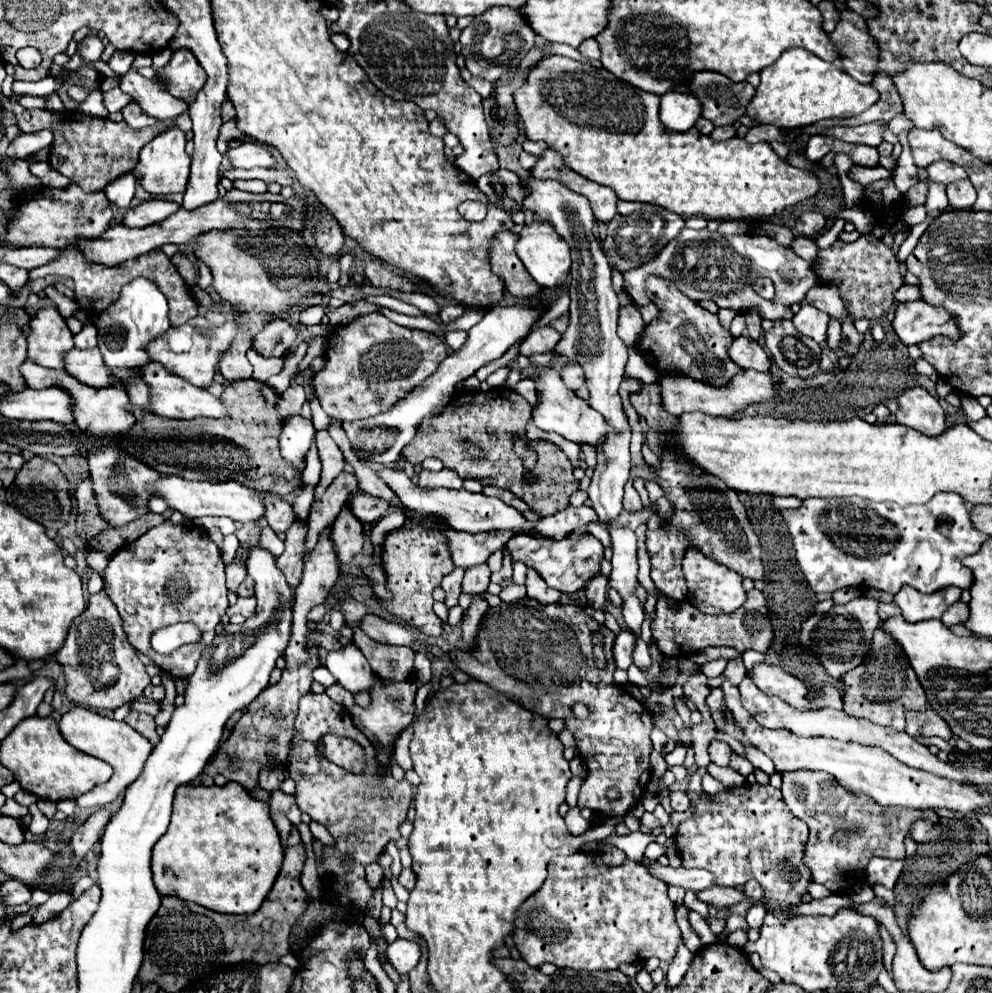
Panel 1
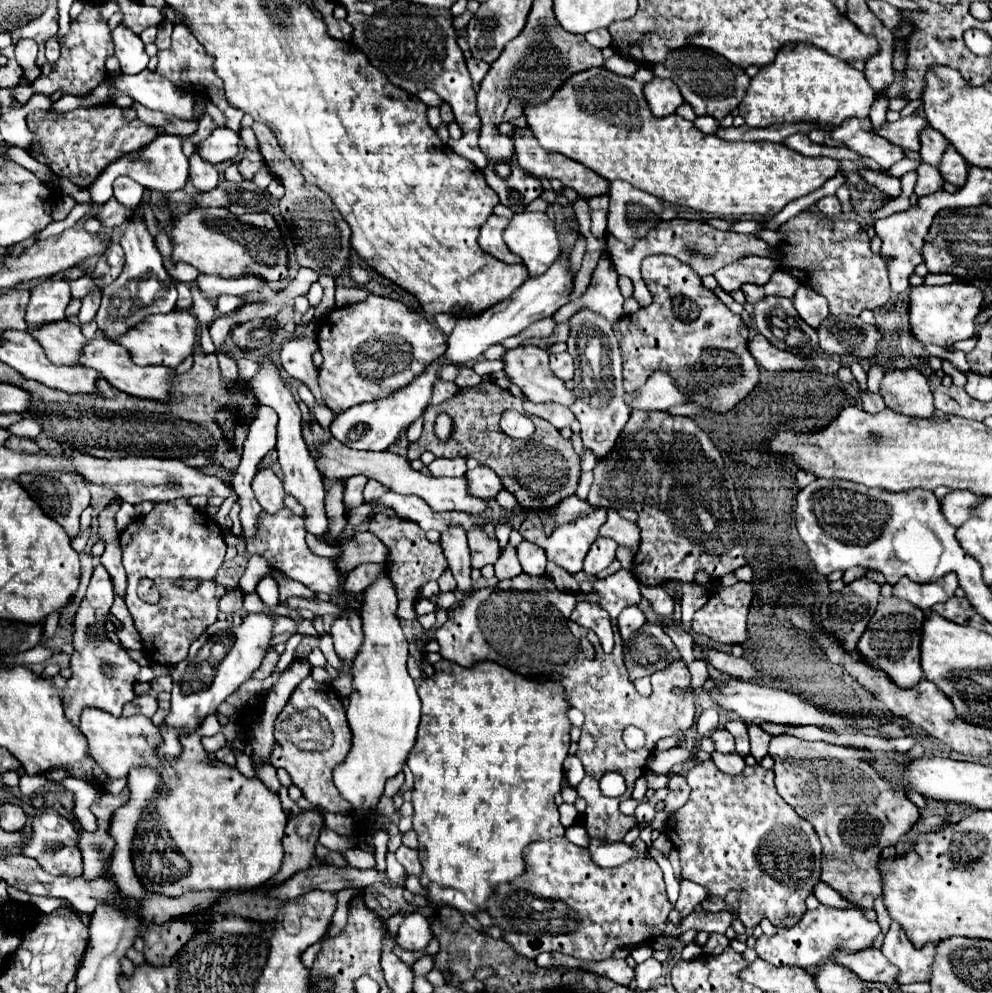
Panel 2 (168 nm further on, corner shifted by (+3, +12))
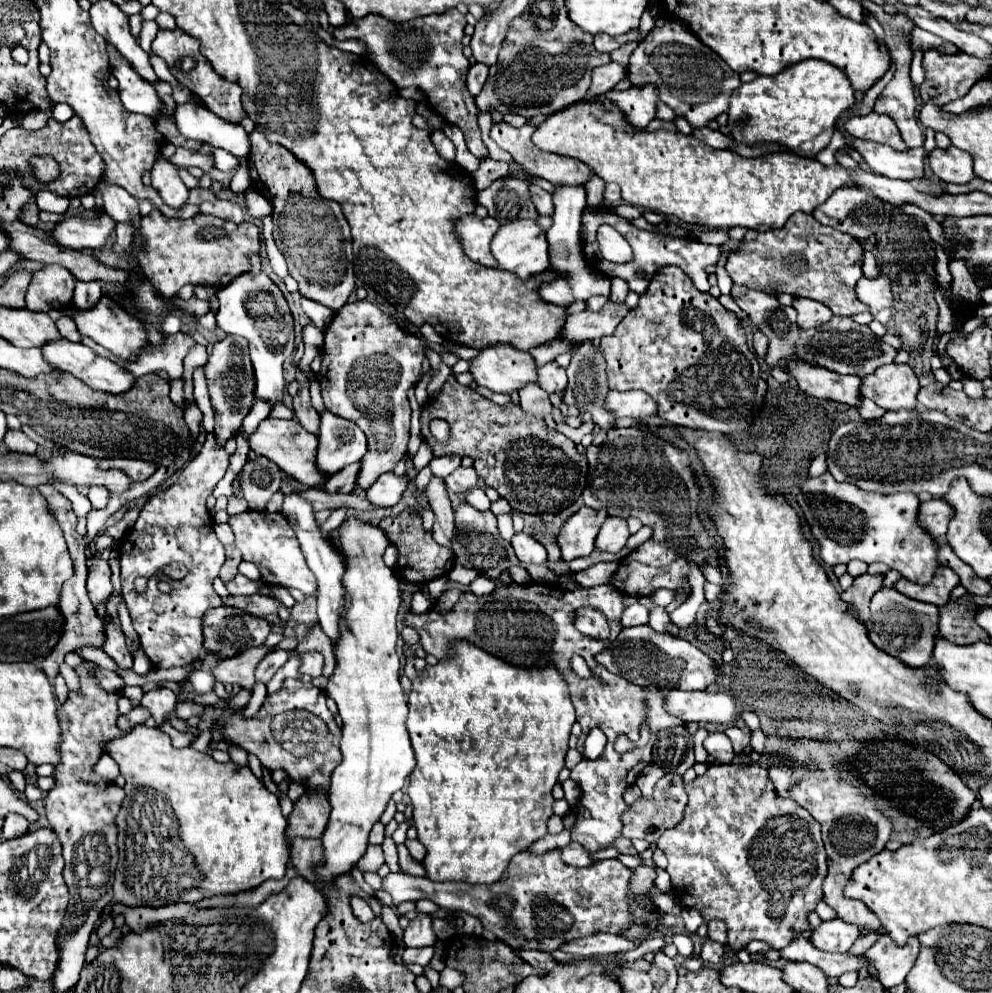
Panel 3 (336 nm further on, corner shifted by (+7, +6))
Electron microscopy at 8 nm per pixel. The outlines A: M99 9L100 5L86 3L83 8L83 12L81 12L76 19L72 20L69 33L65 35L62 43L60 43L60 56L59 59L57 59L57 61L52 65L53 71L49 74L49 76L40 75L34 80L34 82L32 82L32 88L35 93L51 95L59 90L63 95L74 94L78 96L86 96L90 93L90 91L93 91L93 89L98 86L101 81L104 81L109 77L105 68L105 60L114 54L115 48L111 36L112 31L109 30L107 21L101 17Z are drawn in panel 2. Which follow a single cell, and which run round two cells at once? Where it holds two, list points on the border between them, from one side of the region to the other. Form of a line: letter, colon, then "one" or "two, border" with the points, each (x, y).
A: one

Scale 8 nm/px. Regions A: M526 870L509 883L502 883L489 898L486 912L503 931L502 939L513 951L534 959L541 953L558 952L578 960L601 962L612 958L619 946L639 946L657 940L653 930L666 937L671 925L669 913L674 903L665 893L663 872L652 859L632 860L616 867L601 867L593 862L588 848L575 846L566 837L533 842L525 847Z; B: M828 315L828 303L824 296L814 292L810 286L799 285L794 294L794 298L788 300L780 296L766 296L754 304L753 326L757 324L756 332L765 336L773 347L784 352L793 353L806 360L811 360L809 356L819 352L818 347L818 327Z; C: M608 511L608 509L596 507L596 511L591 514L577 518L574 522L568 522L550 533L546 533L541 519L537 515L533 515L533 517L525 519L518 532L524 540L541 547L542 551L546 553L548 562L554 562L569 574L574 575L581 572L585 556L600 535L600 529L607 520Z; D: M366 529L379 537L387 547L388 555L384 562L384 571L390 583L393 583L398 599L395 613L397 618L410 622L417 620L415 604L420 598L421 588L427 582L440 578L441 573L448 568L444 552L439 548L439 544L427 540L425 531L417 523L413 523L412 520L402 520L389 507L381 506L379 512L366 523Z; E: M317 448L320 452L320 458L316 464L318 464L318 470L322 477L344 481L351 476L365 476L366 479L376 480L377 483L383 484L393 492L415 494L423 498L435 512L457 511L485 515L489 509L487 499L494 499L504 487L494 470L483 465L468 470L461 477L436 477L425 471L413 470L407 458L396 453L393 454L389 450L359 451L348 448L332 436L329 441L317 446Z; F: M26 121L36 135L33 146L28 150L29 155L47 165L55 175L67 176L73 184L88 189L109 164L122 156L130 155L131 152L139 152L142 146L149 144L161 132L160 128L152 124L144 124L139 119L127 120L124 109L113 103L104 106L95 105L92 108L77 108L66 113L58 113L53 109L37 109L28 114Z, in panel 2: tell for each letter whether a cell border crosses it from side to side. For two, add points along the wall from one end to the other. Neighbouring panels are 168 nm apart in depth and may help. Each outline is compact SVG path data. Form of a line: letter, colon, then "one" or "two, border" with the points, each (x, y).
A: one
B: two, border (792, 299), (796, 312), (816, 330)
C: one
D: one
E: two, border (465, 475), (468, 490), (474, 495), (483, 496), (486, 499)
F: one

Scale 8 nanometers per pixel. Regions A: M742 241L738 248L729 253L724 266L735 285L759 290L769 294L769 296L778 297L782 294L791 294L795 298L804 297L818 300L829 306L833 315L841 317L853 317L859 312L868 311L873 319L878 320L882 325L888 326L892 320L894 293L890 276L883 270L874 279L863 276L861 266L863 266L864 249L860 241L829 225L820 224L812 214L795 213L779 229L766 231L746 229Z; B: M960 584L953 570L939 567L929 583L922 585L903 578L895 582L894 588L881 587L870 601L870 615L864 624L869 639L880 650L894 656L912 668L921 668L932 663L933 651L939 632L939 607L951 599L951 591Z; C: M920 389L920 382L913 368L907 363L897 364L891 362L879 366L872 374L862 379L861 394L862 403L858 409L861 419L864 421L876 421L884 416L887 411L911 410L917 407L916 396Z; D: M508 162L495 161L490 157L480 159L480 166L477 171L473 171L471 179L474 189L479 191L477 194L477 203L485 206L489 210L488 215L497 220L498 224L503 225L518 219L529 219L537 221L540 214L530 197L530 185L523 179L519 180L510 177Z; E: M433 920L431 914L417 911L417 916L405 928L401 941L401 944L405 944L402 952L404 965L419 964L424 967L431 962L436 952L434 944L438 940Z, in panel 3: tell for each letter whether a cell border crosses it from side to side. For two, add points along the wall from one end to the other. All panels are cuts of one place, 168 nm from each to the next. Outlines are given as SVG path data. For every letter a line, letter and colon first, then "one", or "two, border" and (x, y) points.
A: two, border (863, 276), (853, 287), (853, 293), (867, 310)
B: two, border (894, 588), (906, 596), (927, 603), (933, 603), (938, 607)
C: two, border (862, 397), (867, 397), (887, 410)
D: two, border (509, 176), (503, 177), (495, 181), (488, 188), (479, 191)
E: two, border (433, 946), (408, 947), (405, 949)

